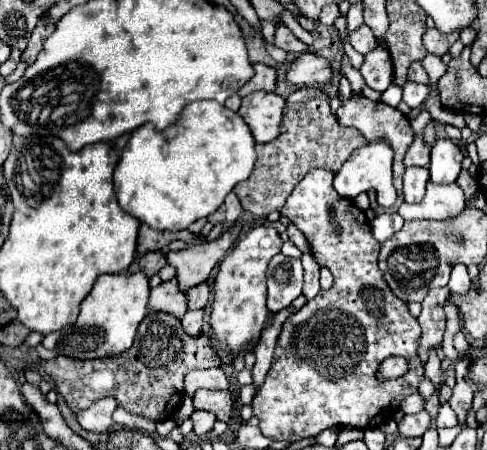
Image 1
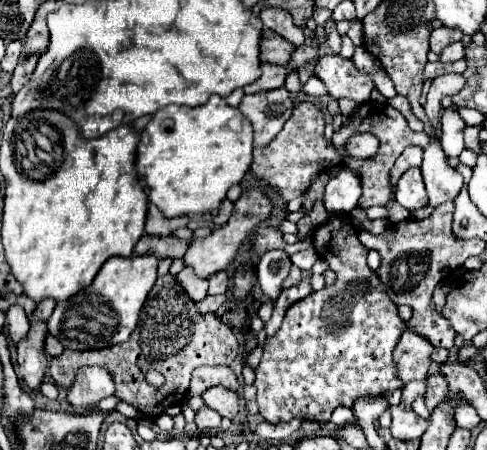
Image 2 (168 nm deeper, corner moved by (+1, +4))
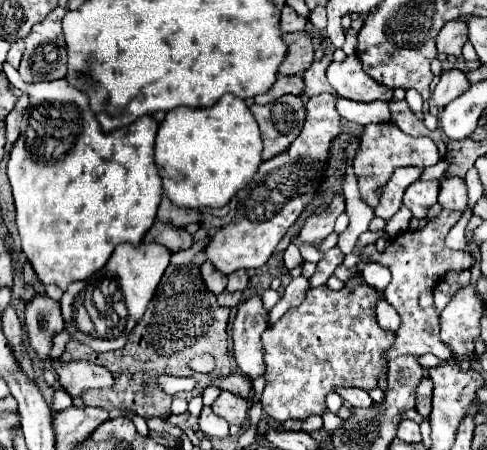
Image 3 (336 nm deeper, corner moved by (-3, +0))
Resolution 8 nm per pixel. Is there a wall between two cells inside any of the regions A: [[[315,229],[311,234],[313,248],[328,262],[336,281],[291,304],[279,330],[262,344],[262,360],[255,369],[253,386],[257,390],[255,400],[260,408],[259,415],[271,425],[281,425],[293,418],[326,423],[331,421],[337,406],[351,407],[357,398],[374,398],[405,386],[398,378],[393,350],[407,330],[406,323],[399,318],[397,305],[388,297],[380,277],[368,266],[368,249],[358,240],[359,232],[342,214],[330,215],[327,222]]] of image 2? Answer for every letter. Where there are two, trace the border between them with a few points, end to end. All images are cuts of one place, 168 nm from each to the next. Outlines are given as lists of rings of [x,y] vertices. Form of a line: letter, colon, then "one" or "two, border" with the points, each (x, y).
A: one

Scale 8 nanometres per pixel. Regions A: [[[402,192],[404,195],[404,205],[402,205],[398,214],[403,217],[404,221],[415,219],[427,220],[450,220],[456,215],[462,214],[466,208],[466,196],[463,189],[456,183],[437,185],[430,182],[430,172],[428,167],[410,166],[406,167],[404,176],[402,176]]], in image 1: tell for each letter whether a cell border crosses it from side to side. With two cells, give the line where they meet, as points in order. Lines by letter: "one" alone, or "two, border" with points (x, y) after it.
A: two, border (429, 181), (425, 184), (425, 192), (418, 202), (405, 204)

